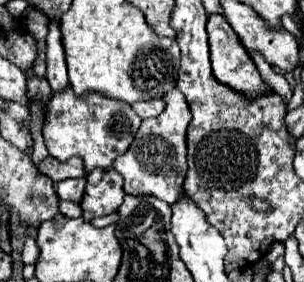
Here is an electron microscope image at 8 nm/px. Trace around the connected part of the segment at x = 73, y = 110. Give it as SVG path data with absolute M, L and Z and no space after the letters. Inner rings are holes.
M68 84L64 90L52 92L46 106L46 122L42 132L50 156L58 158L60 162L80 156L86 164L86 172L90 172L92 168L110 168L112 162L132 144L140 122L142 120L128 102L118 102L100 92L84 92L76 96Z

